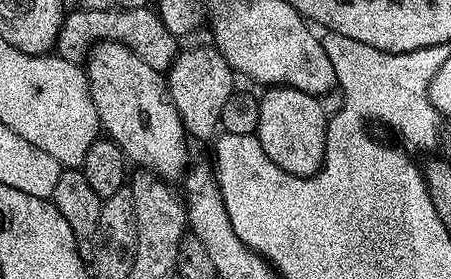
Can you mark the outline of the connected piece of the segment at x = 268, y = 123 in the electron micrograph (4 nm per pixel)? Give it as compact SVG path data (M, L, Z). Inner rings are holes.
M273 87L268 90L266 97L260 98L258 127L255 140L261 144L261 150L275 163L278 169L291 177L312 177L321 167L321 160L325 154L325 127L327 112L318 98L307 95L298 89Z

